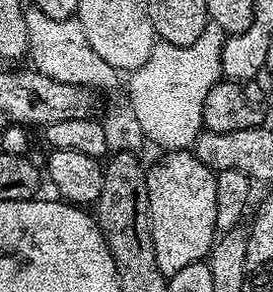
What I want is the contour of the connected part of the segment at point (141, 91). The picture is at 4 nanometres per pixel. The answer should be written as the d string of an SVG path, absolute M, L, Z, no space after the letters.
M207 23L204 34L200 34L200 38L188 46L155 43L152 54L148 54L148 62L129 73L128 103L136 114L136 122L140 122L143 137L149 143L151 140L159 144L166 152L193 149L196 138L204 130L204 98L208 98L208 90L212 90L212 86L223 79L220 62L223 39L220 26Z

